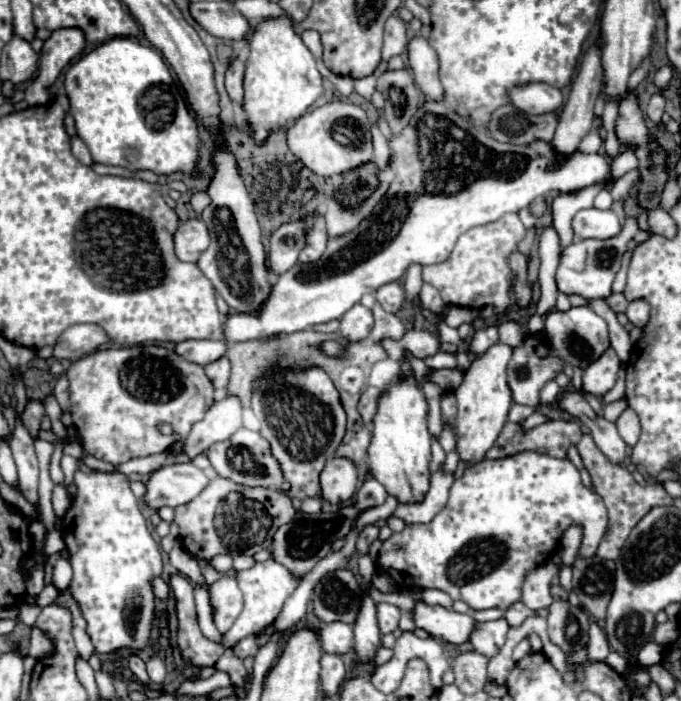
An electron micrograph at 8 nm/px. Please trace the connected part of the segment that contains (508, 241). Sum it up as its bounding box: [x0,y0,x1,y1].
[422,213,526,315]

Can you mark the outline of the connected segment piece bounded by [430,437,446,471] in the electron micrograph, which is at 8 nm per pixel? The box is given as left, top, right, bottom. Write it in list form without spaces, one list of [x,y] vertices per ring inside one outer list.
[[[432,437],[432,463],[430,463],[430,471],[436,471],[438,465],[444,461],[444,457],[446,457],[446,453],[444,453],[444,449],[440,447],[438,439]]]

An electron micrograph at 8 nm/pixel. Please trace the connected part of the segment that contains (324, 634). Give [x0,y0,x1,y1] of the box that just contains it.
[320,623,354,655]

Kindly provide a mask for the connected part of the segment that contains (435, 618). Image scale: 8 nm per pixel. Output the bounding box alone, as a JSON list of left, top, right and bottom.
[414,603,478,645]

